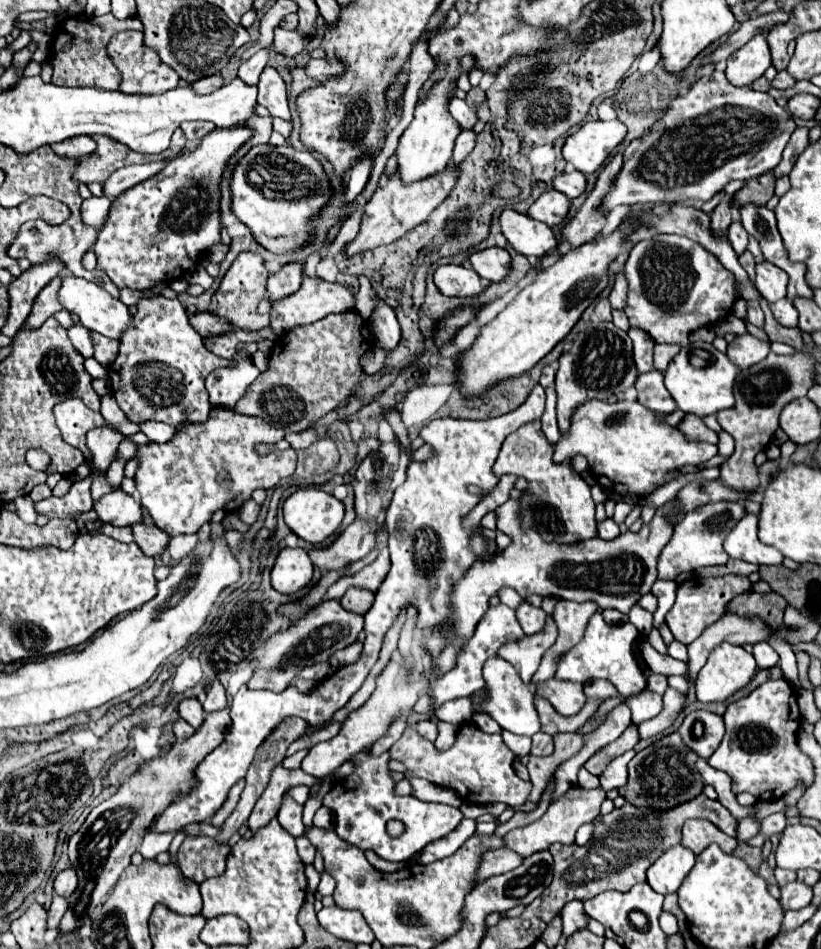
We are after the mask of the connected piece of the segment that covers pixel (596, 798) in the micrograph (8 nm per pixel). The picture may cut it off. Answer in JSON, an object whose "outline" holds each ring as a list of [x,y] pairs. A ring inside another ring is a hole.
{"outline":[[[571,787],[567,793],[559,795],[551,805],[549,809],[545,811],[545,815],[525,827],[519,827],[519,829],[513,829],[505,835],[505,843],[509,849],[517,851],[519,855],[523,857],[529,857],[533,855],[535,851],[545,851],[549,845],[553,843],[563,843],[563,845],[573,845],[575,843],[575,833],[577,829],[583,825],[583,823],[589,823],[593,821],[597,815],[599,815],[599,809],[601,809],[601,803],[605,801],[605,791],[599,787],[599,789],[583,789],[583,787]]]}

